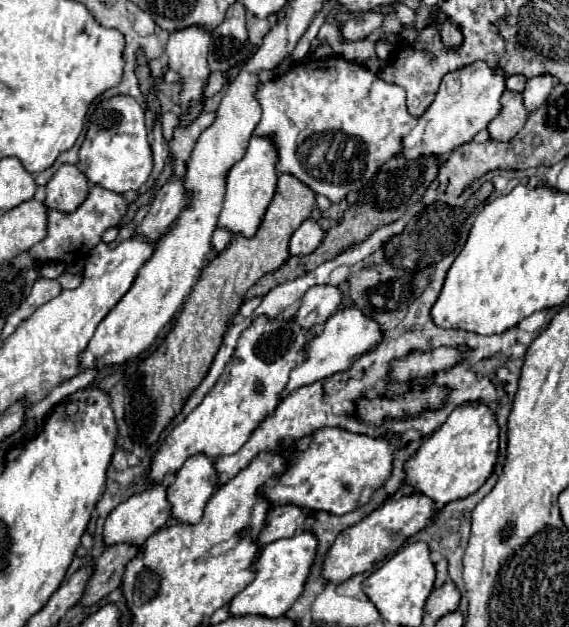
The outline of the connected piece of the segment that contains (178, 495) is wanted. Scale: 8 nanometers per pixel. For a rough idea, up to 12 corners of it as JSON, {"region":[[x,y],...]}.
{"region":[[191,456],[167,486],[171,516],[197,524],[217,486],[213,460]]}

